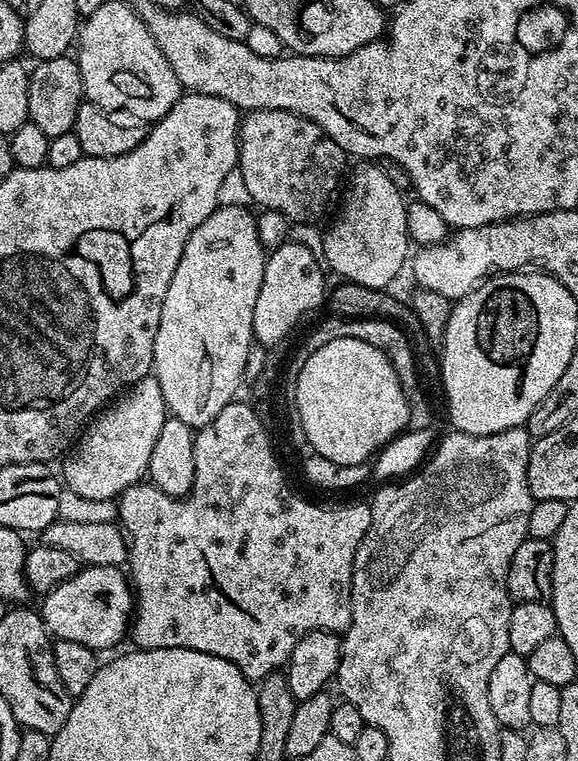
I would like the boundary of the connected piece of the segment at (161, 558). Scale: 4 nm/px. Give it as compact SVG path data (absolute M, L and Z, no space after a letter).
M233 402L227 404L222 410L218 410L218 418L214 418L203 428L195 433L196 441L194 442L194 482L192 490L186 496L175 497L167 496L161 488L157 488L151 482L141 482L139 484L131 484L130 487L121 492L118 497L118 523L125 533L130 537L130 547L128 549L127 571L130 573L130 583L134 589L134 615L130 620L130 640L133 640L137 649L142 648L189 648L190 650L198 650L202 654L214 654L218 658L226 658L230 662L234 662L234 666L238 666L238 670L242 670L242 674L246 679L259 682L265 680L266 677L273 675L279 666L287 665L290 654L294 650L294 646L298 646L298 642L306 634L311 632L334 632L343 634L347 632L350 622L352 621L352 567L354 566L354 554L358 550L358 546L362 542L362 538L366 534L366 530L370 530L370 522L372 521L372 510L367 503L364 504L340 504L337 508L323 508L320 504L311 504L308 500L303 500L300 496L292 496L292 488L284 481L284 472L280 469L280 464L276 461L274 444L266 442L262 434L263 430L257 425L258 417L251 409L250 403Z

